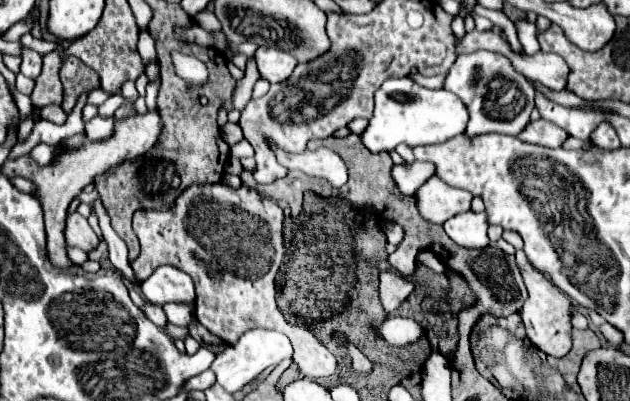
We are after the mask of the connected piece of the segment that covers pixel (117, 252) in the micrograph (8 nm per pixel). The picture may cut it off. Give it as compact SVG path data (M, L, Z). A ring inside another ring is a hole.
M96 199L96 201L92 203L92 207L96 209L96 215L98 215L98 221L100 221L100 229L102 229L102 237L106 239L108 249L110 249L110 253L108 253L110 263L112 263L112 265L114 265L114 269L118 269L118 271L120 271L120 273L122 273L130 283L140 285L140 283L138 283L138 279L136 279L136 275L134 275L134 269L130 267L126 243L124 243L124 241L114 233L114 229L110 227L110 217L108 217L106 209L102 207L100 199Z

